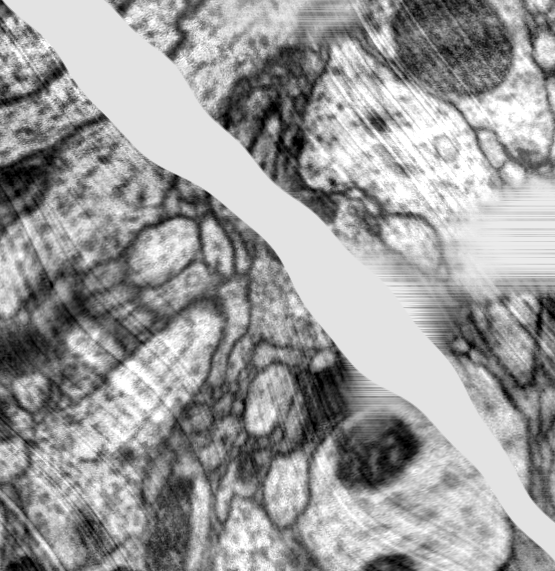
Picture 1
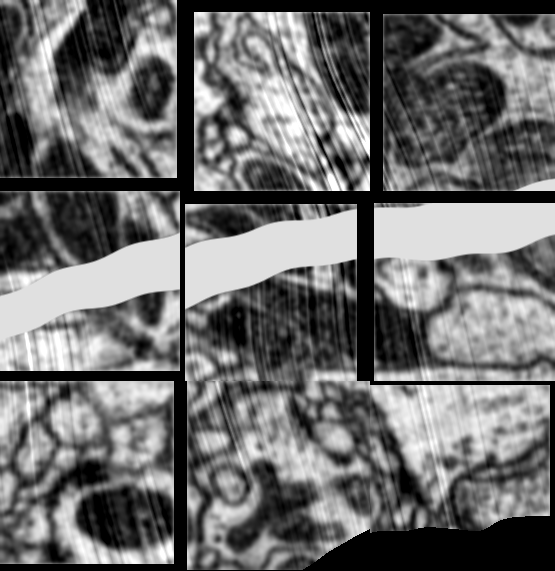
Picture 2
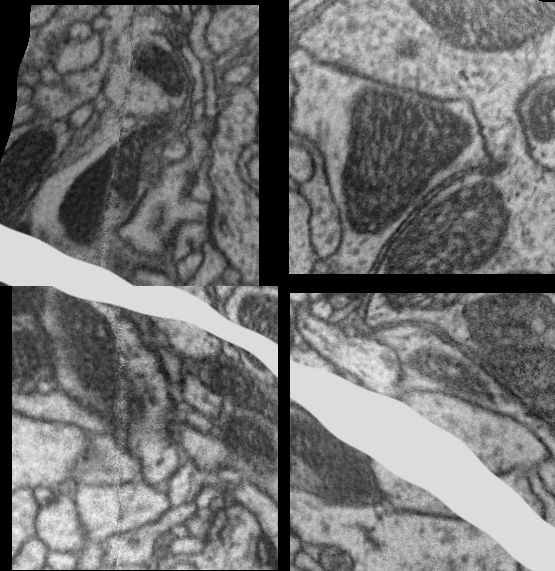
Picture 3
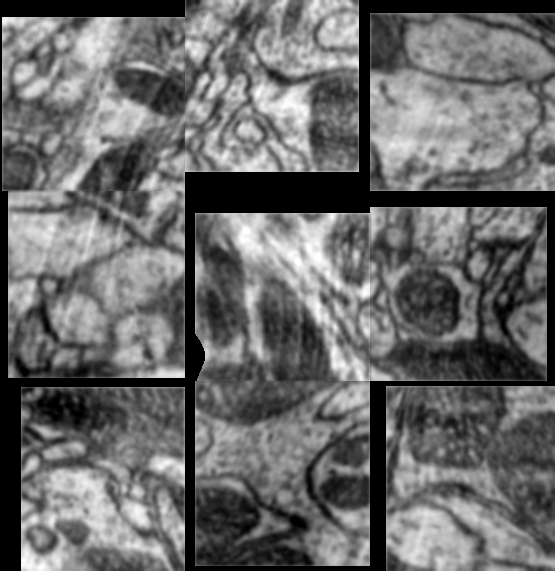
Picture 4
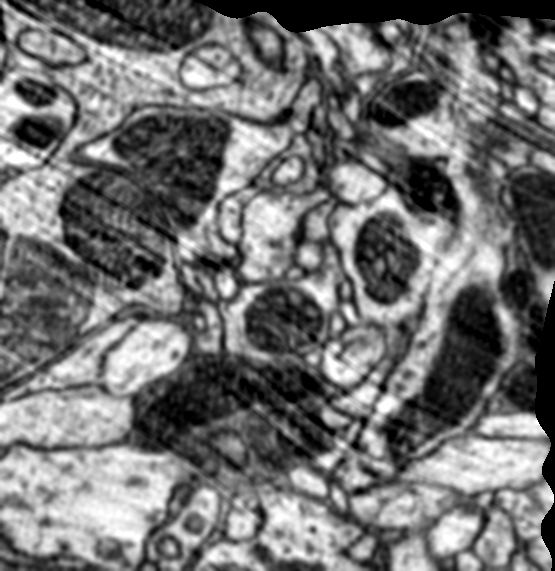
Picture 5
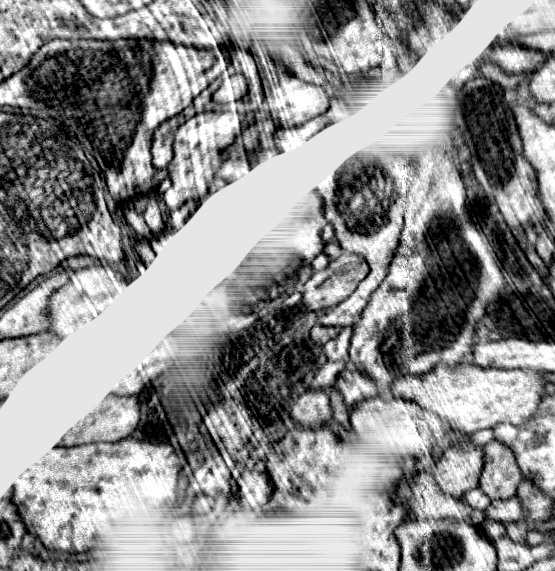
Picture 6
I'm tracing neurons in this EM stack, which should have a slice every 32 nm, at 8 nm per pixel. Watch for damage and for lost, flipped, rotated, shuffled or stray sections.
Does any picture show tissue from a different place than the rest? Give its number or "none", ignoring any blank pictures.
1

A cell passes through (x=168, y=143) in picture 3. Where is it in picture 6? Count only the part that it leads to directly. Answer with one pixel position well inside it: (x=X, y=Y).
(x=289, y=101)

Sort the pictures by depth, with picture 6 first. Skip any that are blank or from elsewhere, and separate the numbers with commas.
6, 5, 4, 2, 3

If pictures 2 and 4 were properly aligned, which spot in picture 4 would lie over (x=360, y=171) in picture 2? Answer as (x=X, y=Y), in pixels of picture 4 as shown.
(x=507, y=253)

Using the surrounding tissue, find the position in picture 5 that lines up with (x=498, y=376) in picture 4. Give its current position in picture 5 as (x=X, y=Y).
(x=208, y=389)

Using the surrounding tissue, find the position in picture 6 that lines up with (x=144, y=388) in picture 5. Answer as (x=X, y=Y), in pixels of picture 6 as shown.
(x=148, y=386)

